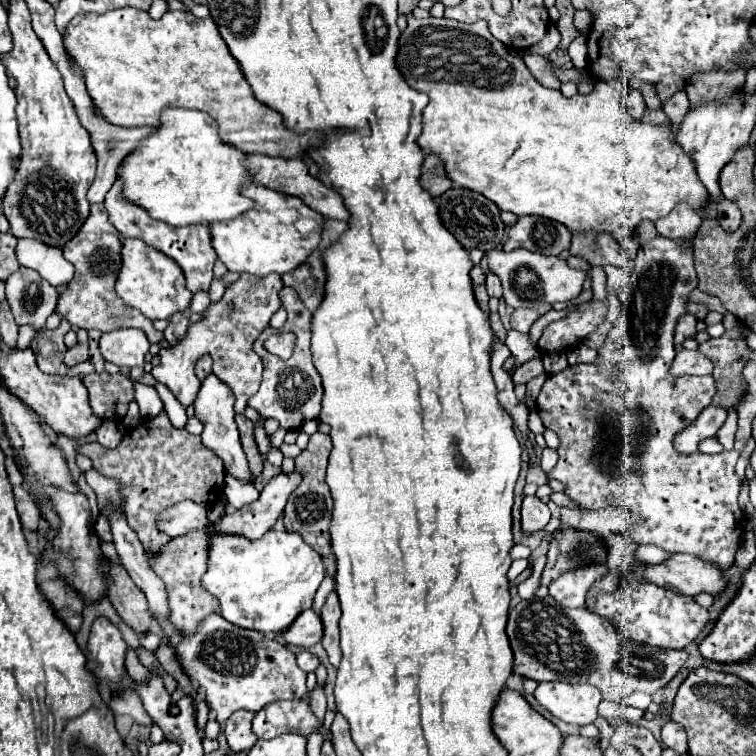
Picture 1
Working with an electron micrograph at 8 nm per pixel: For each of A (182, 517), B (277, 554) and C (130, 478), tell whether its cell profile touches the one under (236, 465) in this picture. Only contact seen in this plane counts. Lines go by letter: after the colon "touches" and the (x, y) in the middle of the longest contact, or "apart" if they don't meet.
A: apart
B: apart
C: touches (214, 453)

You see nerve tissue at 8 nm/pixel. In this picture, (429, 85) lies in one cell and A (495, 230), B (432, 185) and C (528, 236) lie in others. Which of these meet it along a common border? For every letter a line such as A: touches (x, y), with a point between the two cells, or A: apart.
A: touches (479, 193)
B: touches (443, 167)
C: touches (549, 218)

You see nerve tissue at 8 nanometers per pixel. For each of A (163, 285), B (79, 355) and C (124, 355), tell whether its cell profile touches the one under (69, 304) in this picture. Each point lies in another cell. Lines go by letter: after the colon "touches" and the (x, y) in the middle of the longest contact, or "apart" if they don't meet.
A: touches (118, 294)
B: touches (82, 327)
C: touches (130, 327)

